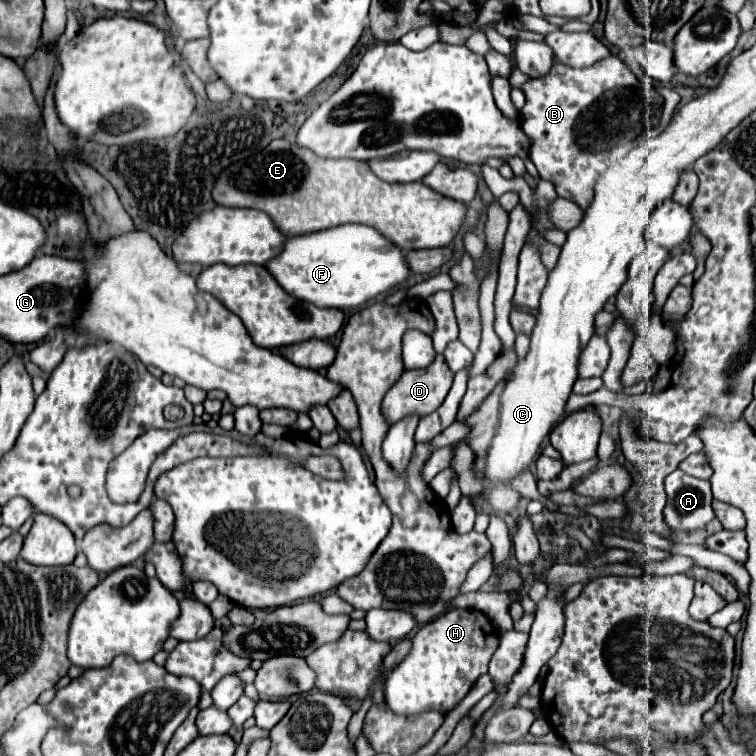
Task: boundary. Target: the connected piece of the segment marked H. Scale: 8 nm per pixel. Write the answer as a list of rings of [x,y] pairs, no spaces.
[[[450,609],[440,619],[434,619],[418,629],[412,637],[412,647],[402,663],[398,663],[384,679],[384,701],[398,715],[414,715],[418,711],[440,709],[448,713],[458,701],[466,697],[476,679],[488,671],[488,663],[498,647],[498,633],[490,619],[482,611],[470,609]]]

